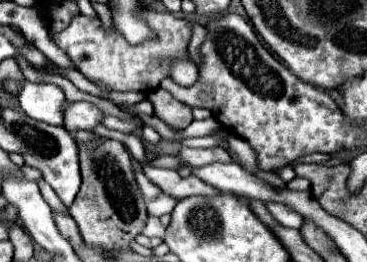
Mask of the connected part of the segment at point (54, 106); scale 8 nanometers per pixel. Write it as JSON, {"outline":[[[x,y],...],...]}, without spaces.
{"outline":[[[24,81],[24,87],[18,95],[22,111],[48,125],[62,125],[62,109],[66,97],[60,87],[52,83],[32,83]]]}

